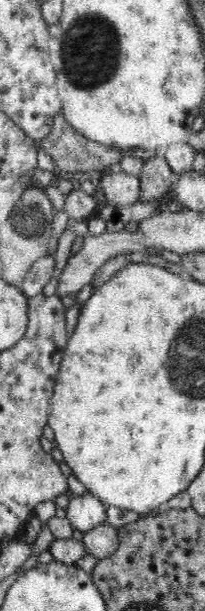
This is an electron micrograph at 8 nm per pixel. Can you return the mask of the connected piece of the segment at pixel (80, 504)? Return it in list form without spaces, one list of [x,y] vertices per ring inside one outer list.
[[[85,490],[82,495],[74,496],[69,500],[66,520],[73,529],[89,533],[106,522],[106,507],[94,494],[91,494],[91,491]]]

